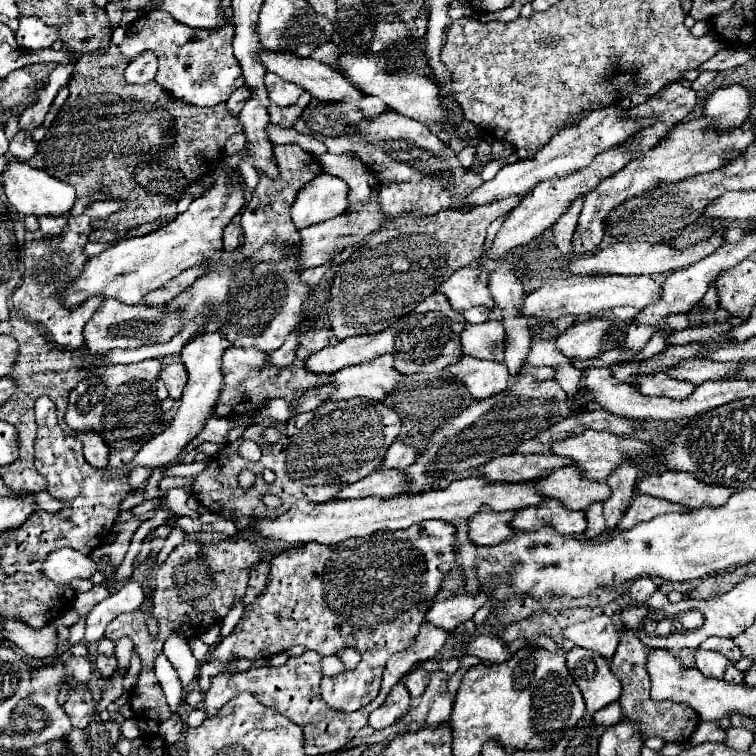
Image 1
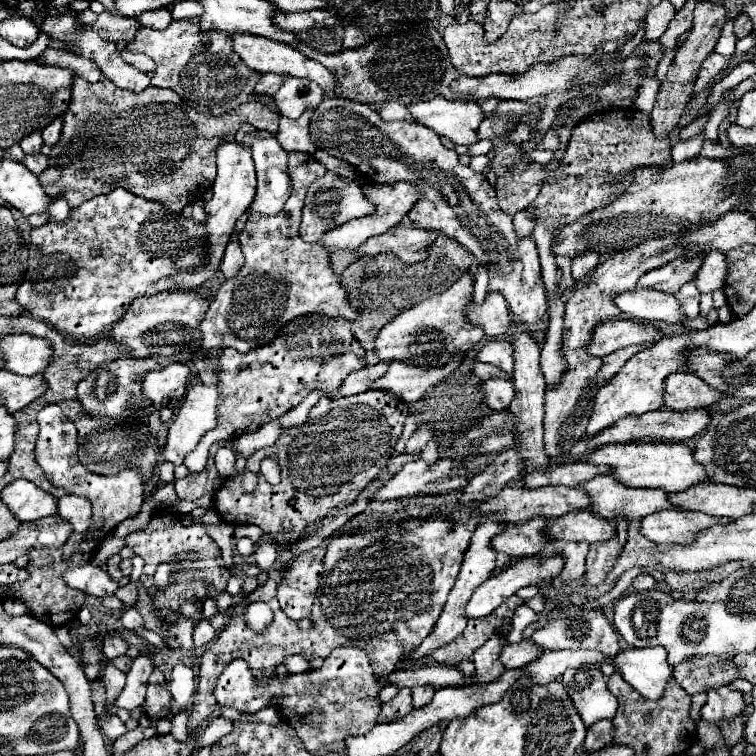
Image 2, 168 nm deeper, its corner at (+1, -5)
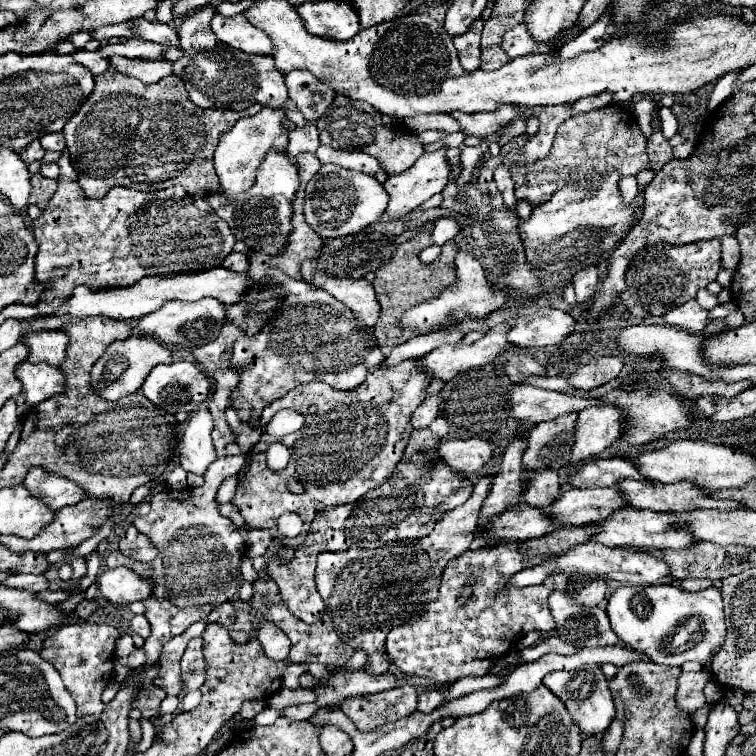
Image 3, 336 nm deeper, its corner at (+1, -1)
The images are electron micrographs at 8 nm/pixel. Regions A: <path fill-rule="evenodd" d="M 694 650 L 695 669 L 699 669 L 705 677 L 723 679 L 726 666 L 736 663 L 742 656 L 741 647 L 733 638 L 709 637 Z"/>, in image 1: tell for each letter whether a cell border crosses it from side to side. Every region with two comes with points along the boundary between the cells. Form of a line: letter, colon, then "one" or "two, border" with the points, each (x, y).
A: two, border (700, 648), (716, 651), (731, 661)

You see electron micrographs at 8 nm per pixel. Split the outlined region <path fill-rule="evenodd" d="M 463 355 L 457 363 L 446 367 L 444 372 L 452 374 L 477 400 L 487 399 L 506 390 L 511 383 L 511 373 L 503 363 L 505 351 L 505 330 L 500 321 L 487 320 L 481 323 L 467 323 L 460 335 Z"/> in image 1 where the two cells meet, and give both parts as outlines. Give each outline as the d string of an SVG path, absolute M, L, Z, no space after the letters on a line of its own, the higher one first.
M494 319L476 324L466 322L460 335L460 343L463 355L503 362L505 351L503 323Z
M462 355L457 363L452 363L444 372L452 374L477 400L487 399L506 390L511 383L511 373L506 364Z

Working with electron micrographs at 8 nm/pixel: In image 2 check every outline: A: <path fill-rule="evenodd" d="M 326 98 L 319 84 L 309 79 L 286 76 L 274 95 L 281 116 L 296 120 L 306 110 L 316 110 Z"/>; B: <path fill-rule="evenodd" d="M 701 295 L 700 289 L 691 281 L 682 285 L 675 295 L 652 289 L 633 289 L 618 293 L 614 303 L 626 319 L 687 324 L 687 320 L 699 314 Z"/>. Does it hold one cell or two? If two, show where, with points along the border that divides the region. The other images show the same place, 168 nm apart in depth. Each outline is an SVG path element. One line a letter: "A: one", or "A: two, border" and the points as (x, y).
A: one
B: two, border (674, 295), (680, 304), (682, 315), (687, 319)

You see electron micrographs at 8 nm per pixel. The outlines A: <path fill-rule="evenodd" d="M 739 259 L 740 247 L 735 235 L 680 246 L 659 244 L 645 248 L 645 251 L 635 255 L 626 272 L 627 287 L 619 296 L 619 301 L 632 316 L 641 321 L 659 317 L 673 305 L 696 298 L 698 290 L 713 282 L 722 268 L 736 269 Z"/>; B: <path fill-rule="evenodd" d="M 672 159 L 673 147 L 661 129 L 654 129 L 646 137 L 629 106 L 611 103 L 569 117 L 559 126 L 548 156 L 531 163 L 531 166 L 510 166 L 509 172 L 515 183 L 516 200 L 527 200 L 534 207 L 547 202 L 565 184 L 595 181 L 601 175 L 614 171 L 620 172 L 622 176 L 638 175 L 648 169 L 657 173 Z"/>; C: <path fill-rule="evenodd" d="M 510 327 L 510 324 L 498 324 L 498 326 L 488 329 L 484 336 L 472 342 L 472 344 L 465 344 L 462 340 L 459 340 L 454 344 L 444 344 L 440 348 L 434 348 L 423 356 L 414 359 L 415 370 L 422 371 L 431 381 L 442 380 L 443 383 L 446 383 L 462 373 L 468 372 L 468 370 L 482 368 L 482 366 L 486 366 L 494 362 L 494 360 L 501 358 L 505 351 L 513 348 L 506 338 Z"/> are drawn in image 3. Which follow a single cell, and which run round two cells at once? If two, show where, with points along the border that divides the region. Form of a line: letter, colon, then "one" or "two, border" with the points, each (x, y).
A: two, border (720, 239), (720, 265), (722, 267)
B: two, border (647, 137), (647, 152), (652, 168)
C: one

